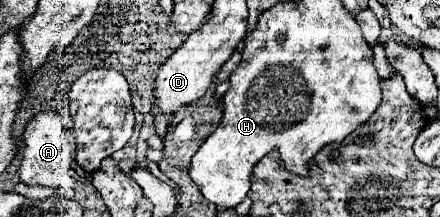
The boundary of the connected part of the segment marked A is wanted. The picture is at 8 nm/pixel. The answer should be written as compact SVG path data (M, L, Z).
M39 112L37 116L31 118L31 122L27 124L25 132L23 132L23 160L19 166L19 176L21 182L29 184L29 186L49 186L49 188L69 188L77 176L73 162L75 162L75 132L73 132L73 122L71 115L59 114L59 112Z

